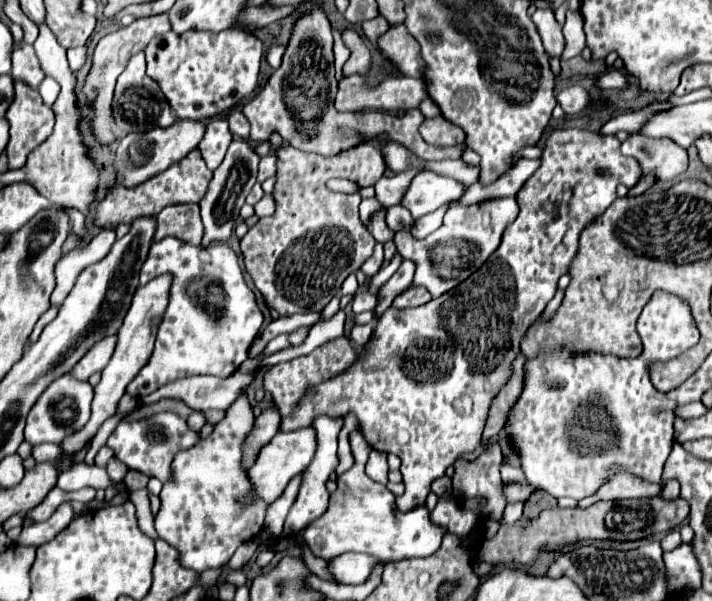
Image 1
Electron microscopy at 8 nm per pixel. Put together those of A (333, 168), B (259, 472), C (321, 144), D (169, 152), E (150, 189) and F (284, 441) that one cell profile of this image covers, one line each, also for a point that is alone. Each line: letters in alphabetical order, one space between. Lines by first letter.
A
B F
C
D
E

